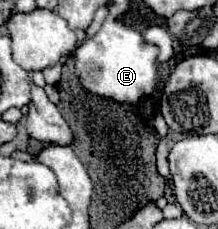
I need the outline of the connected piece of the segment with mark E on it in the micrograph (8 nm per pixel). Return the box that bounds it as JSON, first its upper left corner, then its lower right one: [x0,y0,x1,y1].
[75,18,159,104]

